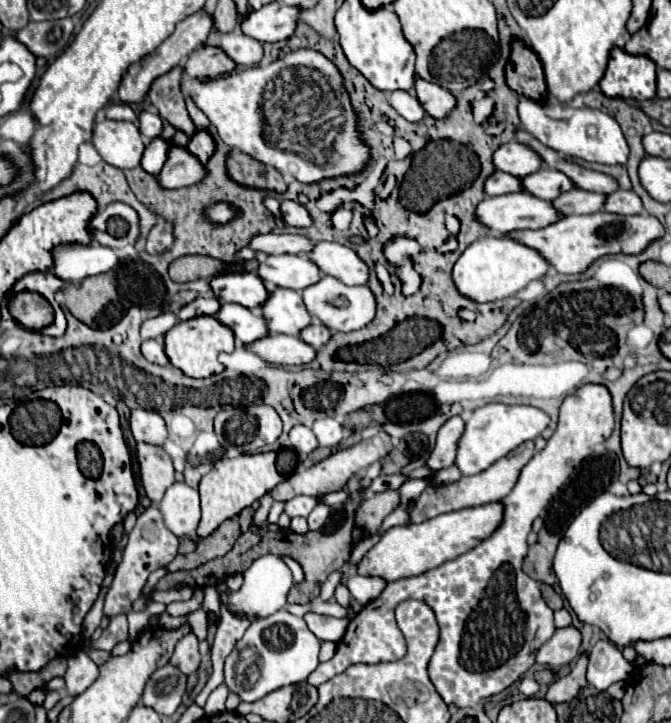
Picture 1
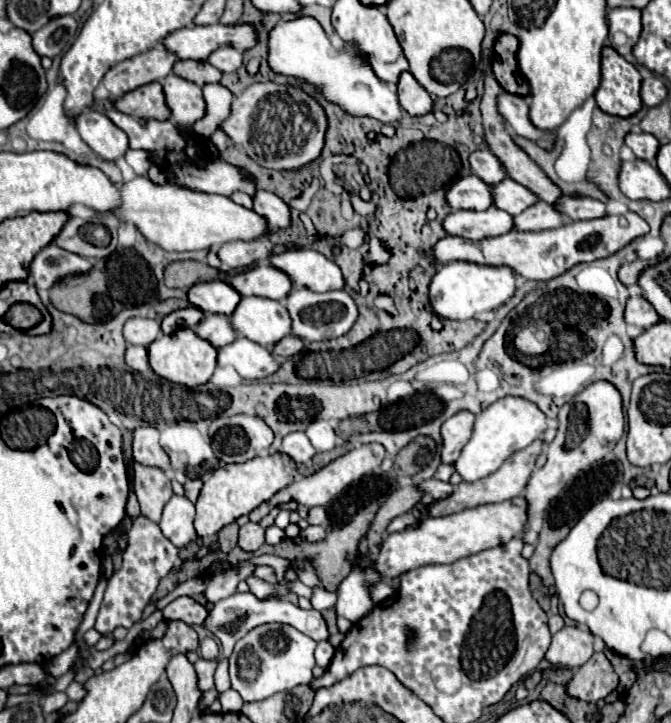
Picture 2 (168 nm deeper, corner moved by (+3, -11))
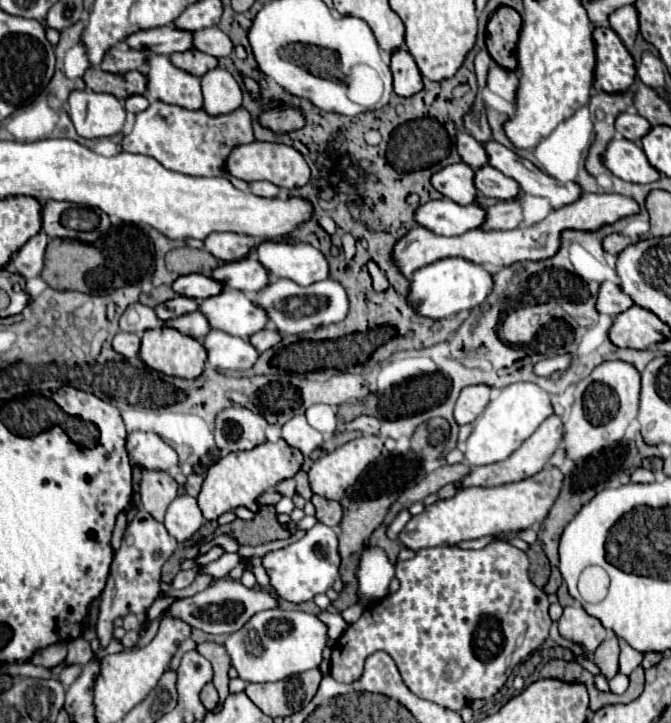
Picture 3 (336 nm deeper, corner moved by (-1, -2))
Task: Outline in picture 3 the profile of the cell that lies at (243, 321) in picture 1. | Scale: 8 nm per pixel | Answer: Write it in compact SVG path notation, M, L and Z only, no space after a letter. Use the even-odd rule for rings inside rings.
M200 310L190 312L190 314L184 314L184 316L174 318L174 320L168 320L164 324L166 326L172 326L172 328L178 328L180 332L184 332L188 336L194 336L198 340L204 340L204 334L208 334L212 330L208 318L204 318L204 314Z

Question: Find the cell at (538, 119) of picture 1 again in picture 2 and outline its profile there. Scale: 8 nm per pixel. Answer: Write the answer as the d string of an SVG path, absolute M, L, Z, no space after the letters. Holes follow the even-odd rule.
M504 91L496 97L496 105L498 105L500 115L512 125L516 135L532 139L544 149L552 149L552 143L554 143L556 135L550 133L550 137L546 137L544 131L540 131L532 125L532 121L528 119L528 99L526 97L512 95L512 93Z

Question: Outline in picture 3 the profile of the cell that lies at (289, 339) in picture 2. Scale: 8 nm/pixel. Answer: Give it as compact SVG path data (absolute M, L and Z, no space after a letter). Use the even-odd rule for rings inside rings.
M268 324L264 330L256 332L256 334L250 338L250 342L254 344L254 348L260 350L260 352L270 350L270 348L276 346L276 342L280 342L280 340L282 340L282 336L280 336L280 332L278 332L272 324Z

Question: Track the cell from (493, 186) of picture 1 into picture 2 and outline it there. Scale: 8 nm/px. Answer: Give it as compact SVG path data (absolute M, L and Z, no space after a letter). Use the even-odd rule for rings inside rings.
M466 175L456 179L446 189L446 203L450 205L452 211L458 211L458 209L484 211L492 205L492 191L490 191L490 185L486 185L476 175Z

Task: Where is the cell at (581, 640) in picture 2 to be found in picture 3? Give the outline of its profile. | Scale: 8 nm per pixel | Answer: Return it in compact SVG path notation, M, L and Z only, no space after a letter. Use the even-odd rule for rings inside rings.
M580 604L564 608L562 618L558 620L558 632L564 640L582 644L588 652L594 652L606 638L604 626L596 618L588 616Z

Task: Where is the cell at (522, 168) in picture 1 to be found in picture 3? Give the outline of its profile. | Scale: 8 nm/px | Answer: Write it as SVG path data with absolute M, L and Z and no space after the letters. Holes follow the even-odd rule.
M466 130L458 132L456 148L458 148L458 154L462 156L462 160L468 166L472 166L474 170L488 166L488 154L486 154L484 146L480 142L476 142L476 138L472 138L472 134L468 134Z

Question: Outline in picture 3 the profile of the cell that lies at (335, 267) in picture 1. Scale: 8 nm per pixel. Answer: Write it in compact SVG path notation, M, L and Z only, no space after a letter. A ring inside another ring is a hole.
M262 242L258 246L258 260L276 278L294 280L300 286L328 280L330 266L326 256L304 242Z

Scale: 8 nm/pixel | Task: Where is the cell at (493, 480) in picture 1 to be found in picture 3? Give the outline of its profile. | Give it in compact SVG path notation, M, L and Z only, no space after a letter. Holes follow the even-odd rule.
M550 416L540 424L540 430L536 430L536 434L532 434L532 438L528 438L528 442L524 442L524 446L520 446L520 450L516 450L516 454L512 454L512 458L506 458L504 462L496 462L492 466L478 466L478 468L470 468L468 476L462 478L462 486L470 488L470 486L480 486L480 488L494 488L494 486L502 486L502 484L510 484L510 482L520 482L524 478L530 478L534 474L538 474L546 462L550 460L552 452L560 446L562 442L562 422L558 416Z

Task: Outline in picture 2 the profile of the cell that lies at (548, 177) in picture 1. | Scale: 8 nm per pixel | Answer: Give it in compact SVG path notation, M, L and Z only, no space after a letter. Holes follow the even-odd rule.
M502 179L500 183L492 185L492 199L494 205L510 215L518 215L520 211L528 209L532 203L536 203L536 195L528 191L526 187L520 187L520 183L512 179Z

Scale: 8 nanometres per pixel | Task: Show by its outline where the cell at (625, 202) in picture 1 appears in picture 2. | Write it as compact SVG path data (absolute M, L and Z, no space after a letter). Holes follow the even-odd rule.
M560 195L558 201L552 205L556 211L560 211L564 217L572 221L580 219L594 219L600 215L606 215L604 203L590 199L590 197L572 197L572 195Z

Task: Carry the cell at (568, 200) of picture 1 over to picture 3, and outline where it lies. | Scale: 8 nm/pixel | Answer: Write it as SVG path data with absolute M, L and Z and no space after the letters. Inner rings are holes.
M518 200L498 202L488 208L484 230L514 230L524 220L524 210Z

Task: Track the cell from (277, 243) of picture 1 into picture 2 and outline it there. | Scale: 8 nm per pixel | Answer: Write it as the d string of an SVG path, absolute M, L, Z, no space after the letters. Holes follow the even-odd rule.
M254 239L248 243L232 241L232 243L224 243L218 249L218 257L222 265L228 269L244 269L244 267L250 267L250 263L266 261L270 257L270 249L260 239Z

